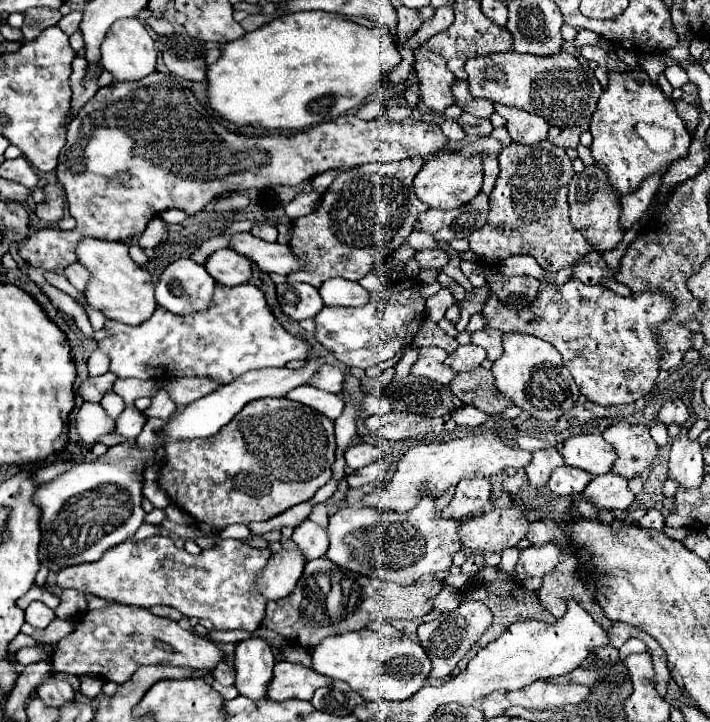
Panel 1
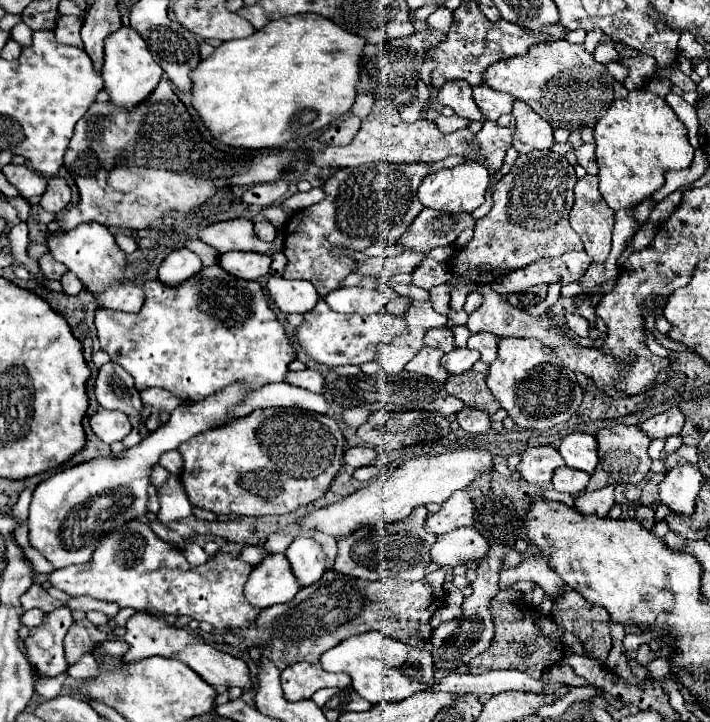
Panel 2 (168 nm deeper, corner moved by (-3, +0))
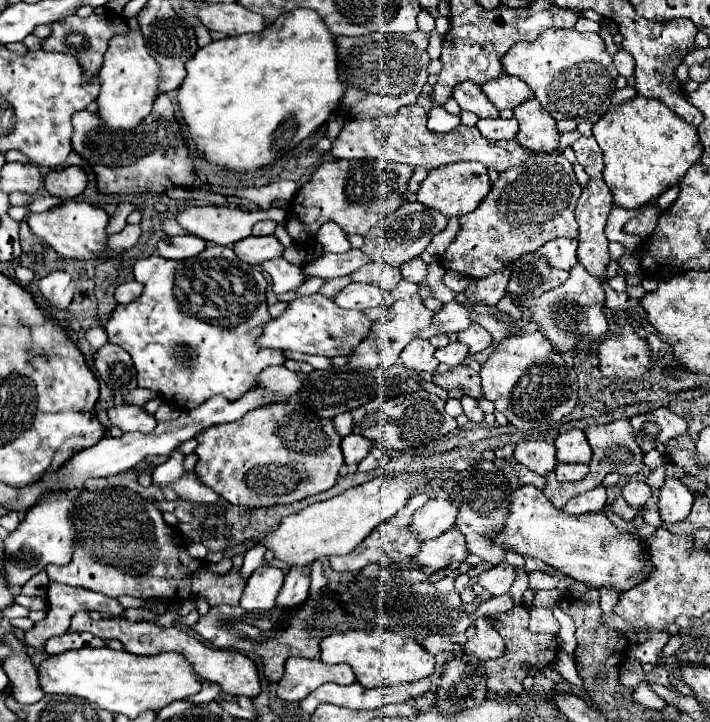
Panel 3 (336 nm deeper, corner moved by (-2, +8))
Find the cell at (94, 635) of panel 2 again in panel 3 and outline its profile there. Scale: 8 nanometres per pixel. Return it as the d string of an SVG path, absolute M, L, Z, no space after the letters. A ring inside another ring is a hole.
M81 610L79 614L75 614L71 618L71 626L69 632L83 632L89 630L99 638L115 638L123 644L123 648L131 654L139 654L139 656L155 656L161 652L179 652L183 654L195 668L195 672L209 682L215 682L221 686L223 692L231 694L231 696L247 696L253 698L261 692L259 688L259 676L257 676L257 666L253 664L251 658L247 658L241 652L233 652L233 650L219 650L219 648L209 648L205 646L201 640L189 636L187 632L183 632L177 626L171 628L163 628L155 622L131 622L127 618L109 618L109 620L93 620L89 612Z

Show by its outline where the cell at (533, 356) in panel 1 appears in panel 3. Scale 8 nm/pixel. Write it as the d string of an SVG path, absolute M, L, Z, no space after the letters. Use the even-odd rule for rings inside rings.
M539 332L509 336L495 344L493 354L481 366L481 386L483 396L491 400L513 426L531 434L555 428L577 404L577 374L573 366L569 366L561 354L555 354L551 342Z

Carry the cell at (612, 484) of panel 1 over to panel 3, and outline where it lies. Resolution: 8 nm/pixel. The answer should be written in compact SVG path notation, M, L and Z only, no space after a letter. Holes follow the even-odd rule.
M597 486L585 494L571 498L563 510L569 514L585 514L585 512L603 510L605 504L607 504L607 490L605 490L605 486Z

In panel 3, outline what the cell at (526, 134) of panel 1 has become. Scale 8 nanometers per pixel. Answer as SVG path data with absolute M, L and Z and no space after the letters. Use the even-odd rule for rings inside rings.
M529 98L513 108L519 122L517 142L531 152L553 152L559 144L559 132L549 112L539 106L539 100Z

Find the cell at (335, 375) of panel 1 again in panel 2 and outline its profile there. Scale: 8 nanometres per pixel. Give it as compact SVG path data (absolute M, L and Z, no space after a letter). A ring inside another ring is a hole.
M306 368L302 372L288 372L286 382L290 382L292 386L300 386L304 390L310 390L310 392L322 392L324 390L324 378L322 374Z

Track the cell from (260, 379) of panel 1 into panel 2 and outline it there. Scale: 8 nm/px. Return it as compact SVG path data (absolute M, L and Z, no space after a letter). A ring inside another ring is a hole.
M232 386L216 398L206 398L198 404L180 404L168 424L150 432L138 446L124 452L120 458L94 458L90 462L68 466L62 472L46 478L34 490L30 504L30 544L36 548L54 568L66 568L72 564L86 564L98 544L98 540L108 534L118 524L124 524L134 518L144 518L146 510L146 488L150 484L150 470L158 464L162 452L178 448L188 438L208 430L212 418L220 418L232 402L246 398L250 390L244 386Z

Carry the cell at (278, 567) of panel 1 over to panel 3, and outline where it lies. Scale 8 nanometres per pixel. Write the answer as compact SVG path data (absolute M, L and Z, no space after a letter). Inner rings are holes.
M273 566L257 568L243 590L241 608L243 610L271 610L275 606L275 598L283 586L285 572Z

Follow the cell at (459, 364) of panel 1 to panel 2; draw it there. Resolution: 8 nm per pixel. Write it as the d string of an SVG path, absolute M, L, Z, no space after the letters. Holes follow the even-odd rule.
M454 348L452 352L444 354L440 364L444 366L444 370L448 370L448 374L462 374L466 370L472 368L472 364L480 358L480 354L476 354L474 350L468 348Z

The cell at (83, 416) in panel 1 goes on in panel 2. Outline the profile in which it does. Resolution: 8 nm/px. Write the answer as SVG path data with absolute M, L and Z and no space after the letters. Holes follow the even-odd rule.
M104 408L98 410L90 418L90 426L92 426L94 434L106 444L122 440L132 430L132 424L130 424L126 414L120 414L120 412L114 412L114 410L104 410Z

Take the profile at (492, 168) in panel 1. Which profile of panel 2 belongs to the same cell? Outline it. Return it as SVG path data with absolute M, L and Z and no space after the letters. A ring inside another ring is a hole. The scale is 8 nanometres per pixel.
M492 120L484 122L484 128L476 134L476 140L480 144L480 152L486 154L484 166L492 172L498 172L504 160L506 150L512 146L512 128L502 128Z

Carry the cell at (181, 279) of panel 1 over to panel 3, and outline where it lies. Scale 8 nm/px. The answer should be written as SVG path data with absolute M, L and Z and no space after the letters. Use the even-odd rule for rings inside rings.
M187 234L187 236L167 236L167 238L159 240L157 254L167 258L167 260L185 260L189 256L203 252L205 246L207 246L205 240L191 236L191 234Z

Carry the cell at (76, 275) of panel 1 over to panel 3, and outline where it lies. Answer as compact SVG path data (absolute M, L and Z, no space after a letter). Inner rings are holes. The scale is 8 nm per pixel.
M55 270L47 276L43 276L39 282L37 282L41 294L55 306L59 308L67 308L73 294L75 294L75 280L71 278L69 272L61 272L61 270Z

